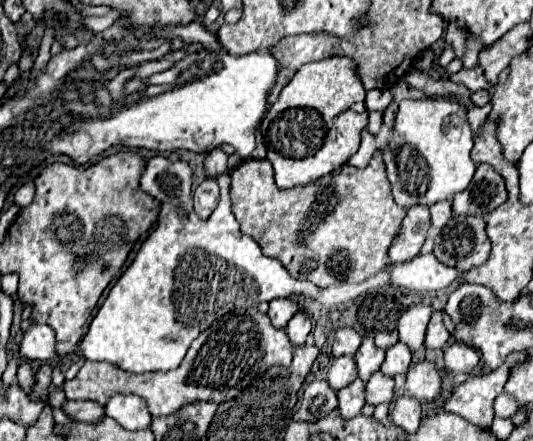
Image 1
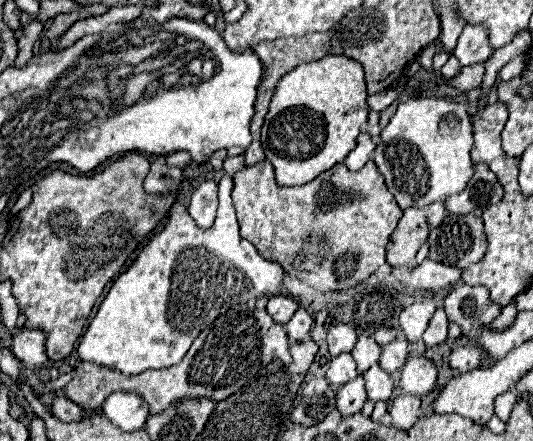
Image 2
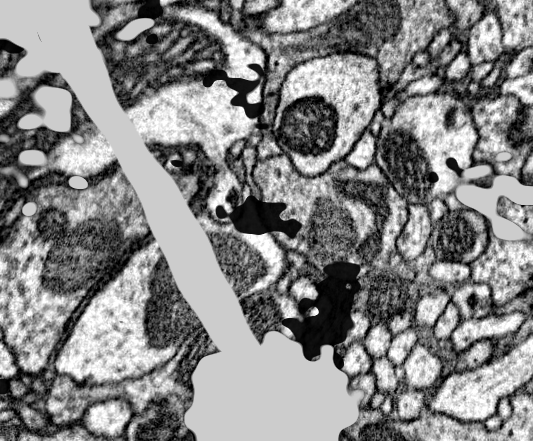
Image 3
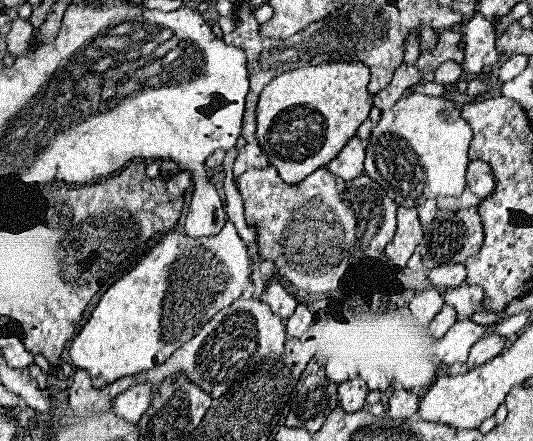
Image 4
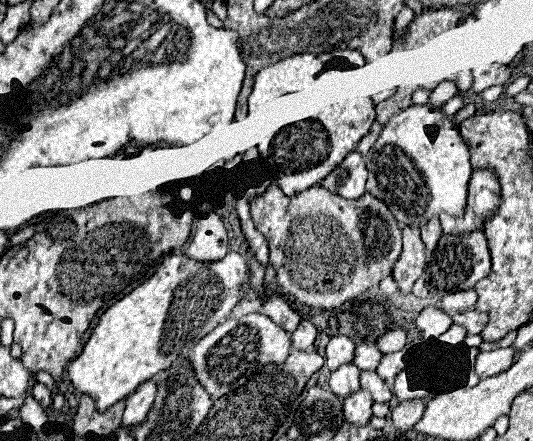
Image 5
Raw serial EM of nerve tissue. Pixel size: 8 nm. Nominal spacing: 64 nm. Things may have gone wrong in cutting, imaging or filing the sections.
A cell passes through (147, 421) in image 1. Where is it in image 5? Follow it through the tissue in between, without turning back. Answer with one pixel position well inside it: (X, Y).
(139, 405)

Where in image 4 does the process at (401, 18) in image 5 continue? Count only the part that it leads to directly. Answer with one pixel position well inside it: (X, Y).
(412, 44)

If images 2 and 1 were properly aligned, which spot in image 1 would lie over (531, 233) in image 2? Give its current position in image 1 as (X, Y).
(531, 233)

